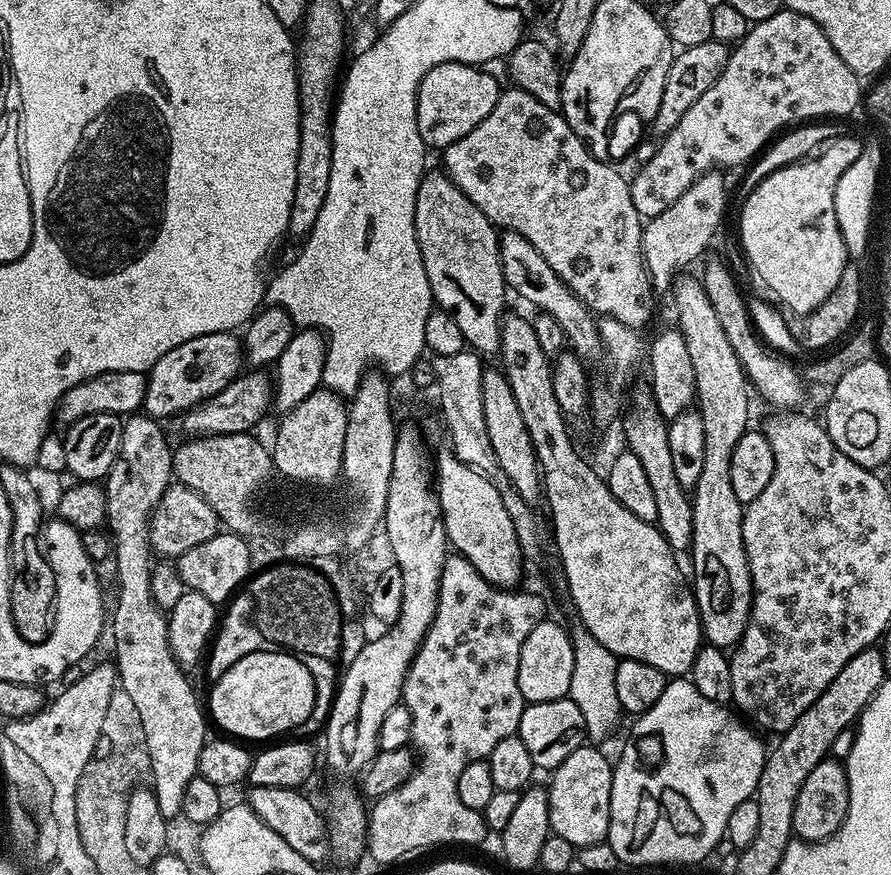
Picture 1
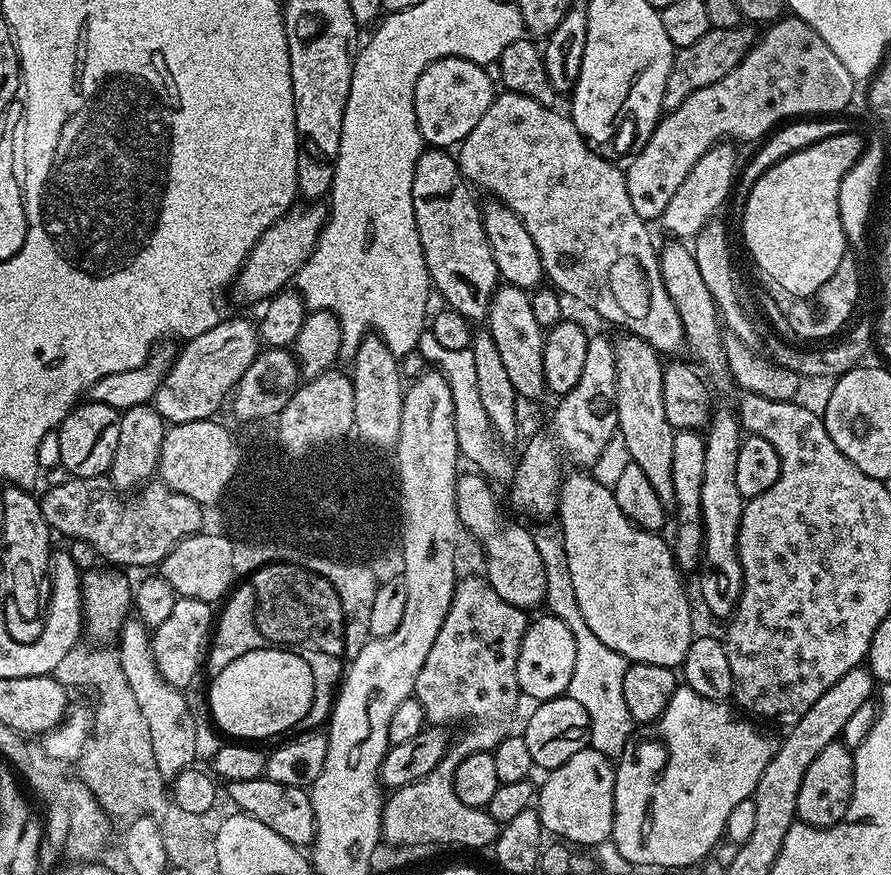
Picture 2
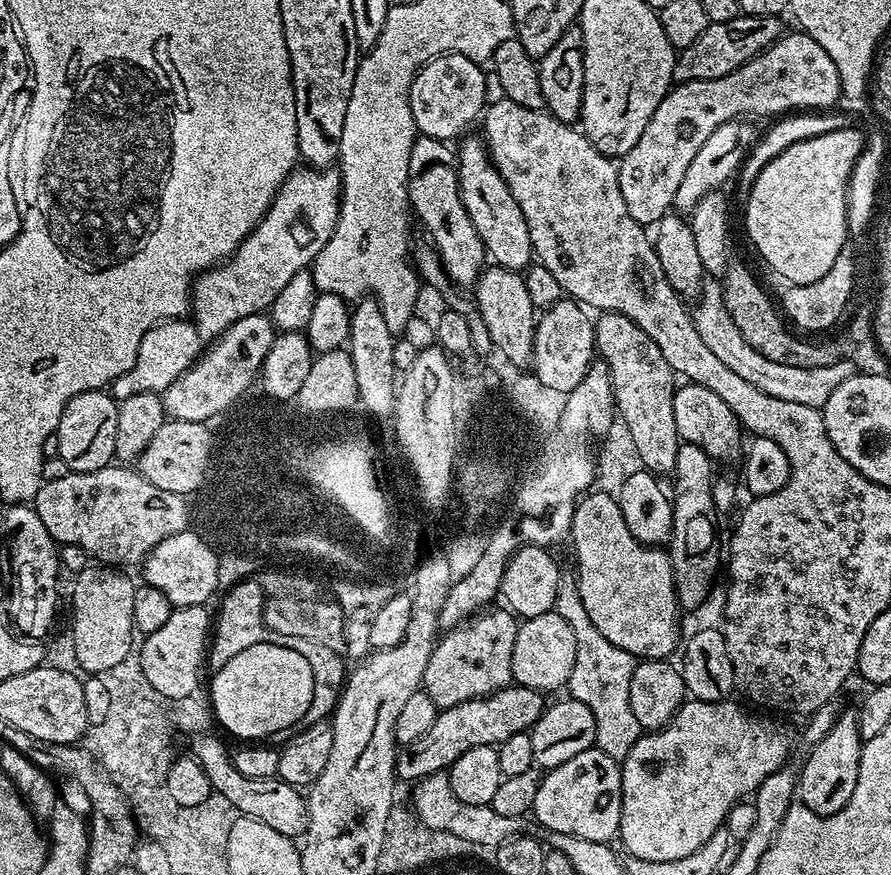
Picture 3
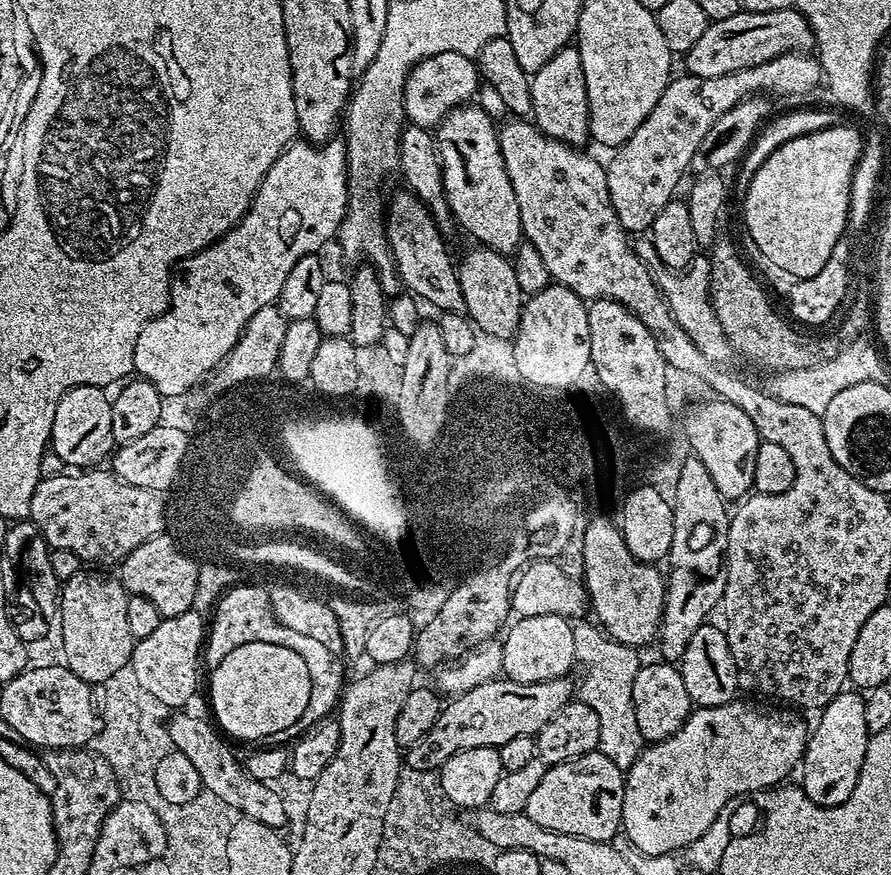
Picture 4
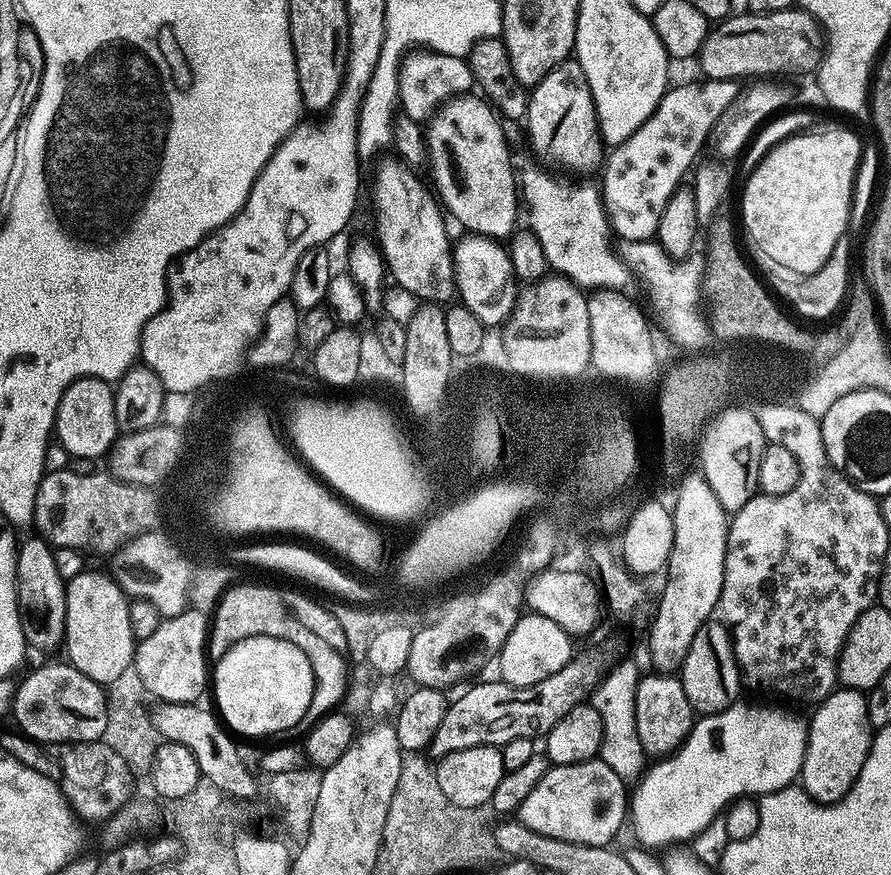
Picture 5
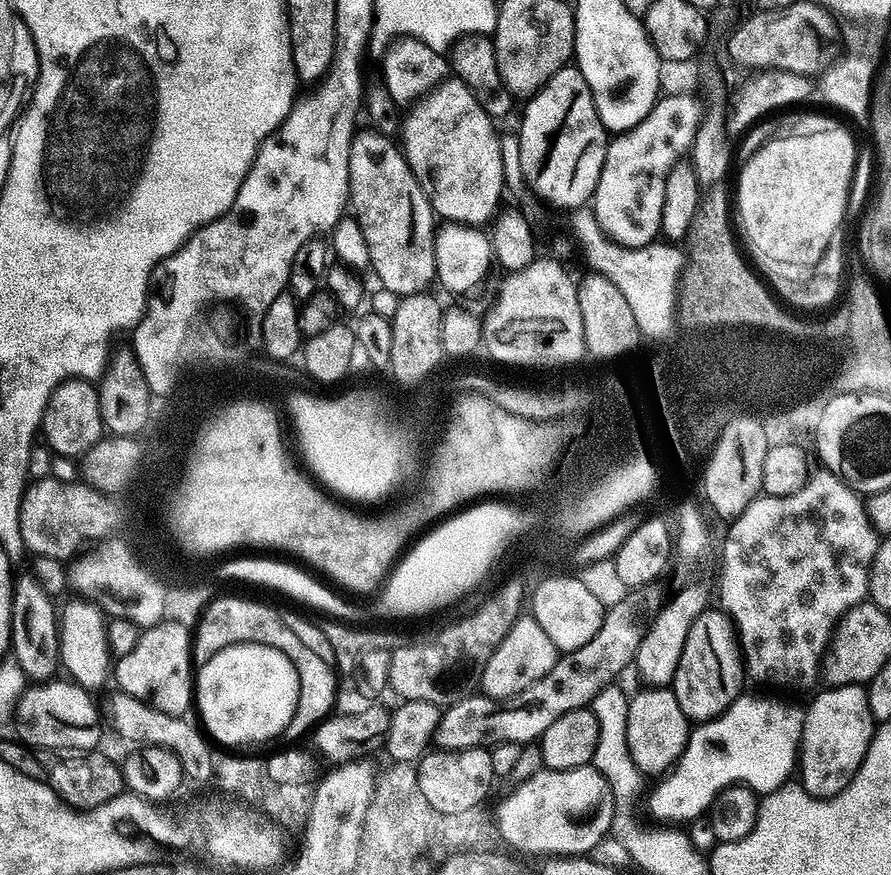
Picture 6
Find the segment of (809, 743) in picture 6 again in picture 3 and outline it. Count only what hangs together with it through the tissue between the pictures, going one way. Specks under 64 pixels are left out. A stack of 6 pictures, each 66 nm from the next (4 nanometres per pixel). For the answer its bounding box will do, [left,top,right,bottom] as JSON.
[798,710,862,816]

